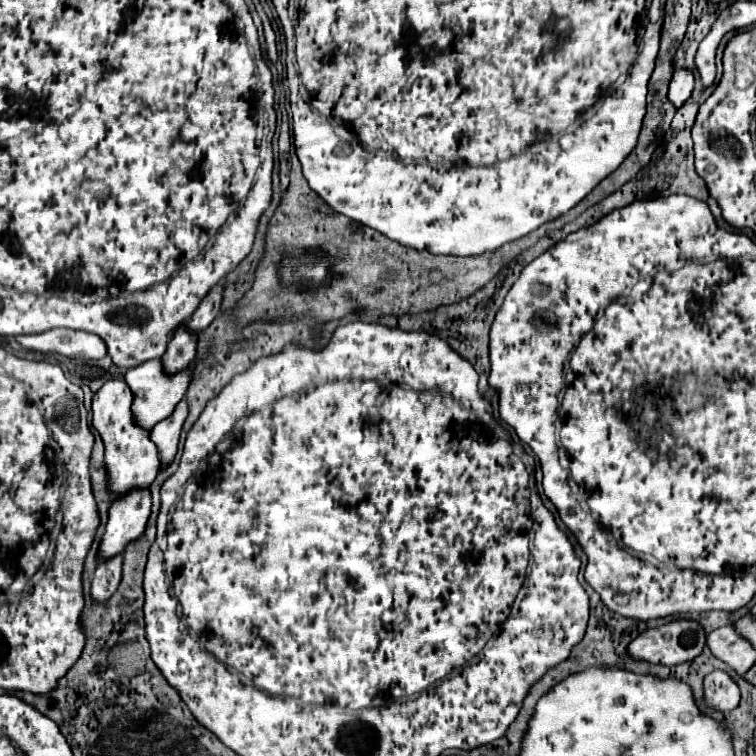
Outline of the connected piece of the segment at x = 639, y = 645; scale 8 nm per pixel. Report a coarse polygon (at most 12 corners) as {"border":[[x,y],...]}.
{"border":[[680,618],[642,632],[628,656],[676,666],[694,660],[706,634]]}

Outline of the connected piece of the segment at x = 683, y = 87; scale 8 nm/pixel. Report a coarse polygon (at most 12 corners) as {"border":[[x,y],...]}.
{"border":[[674,70],[668,100],[680,108],[692,94],[690,70]]}

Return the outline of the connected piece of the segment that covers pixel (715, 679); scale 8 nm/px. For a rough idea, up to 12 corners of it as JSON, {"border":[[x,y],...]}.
{"border":[[726,672],[704,678],[704,702],[730,712],[740,690]]}

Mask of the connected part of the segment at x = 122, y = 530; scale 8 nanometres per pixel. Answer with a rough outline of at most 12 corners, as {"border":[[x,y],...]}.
{"border":[[132,490],[110,506],[98,564],[144,534],[152,500]]}

